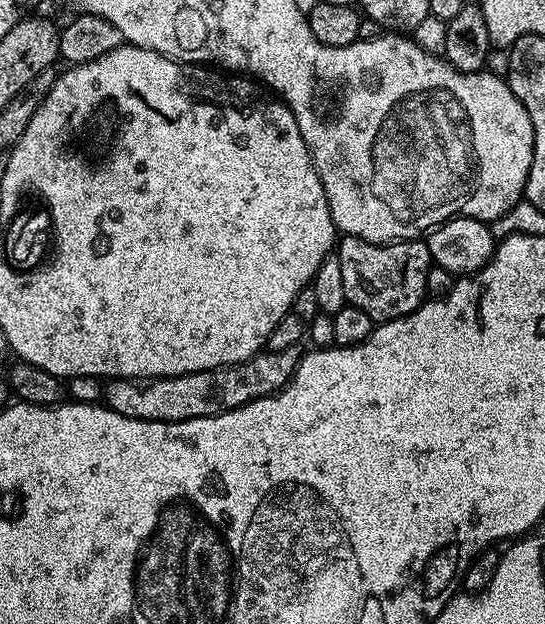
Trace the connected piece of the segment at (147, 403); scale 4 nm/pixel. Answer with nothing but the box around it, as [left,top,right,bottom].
[103,347,302,422]

